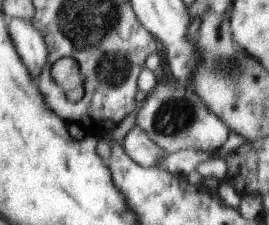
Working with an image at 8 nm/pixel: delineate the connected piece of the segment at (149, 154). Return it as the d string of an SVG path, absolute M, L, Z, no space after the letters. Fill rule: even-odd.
M138 125L130 129L122 146L130 159L146 168L157 166L159 162L163 161L163 155L166 154Z

